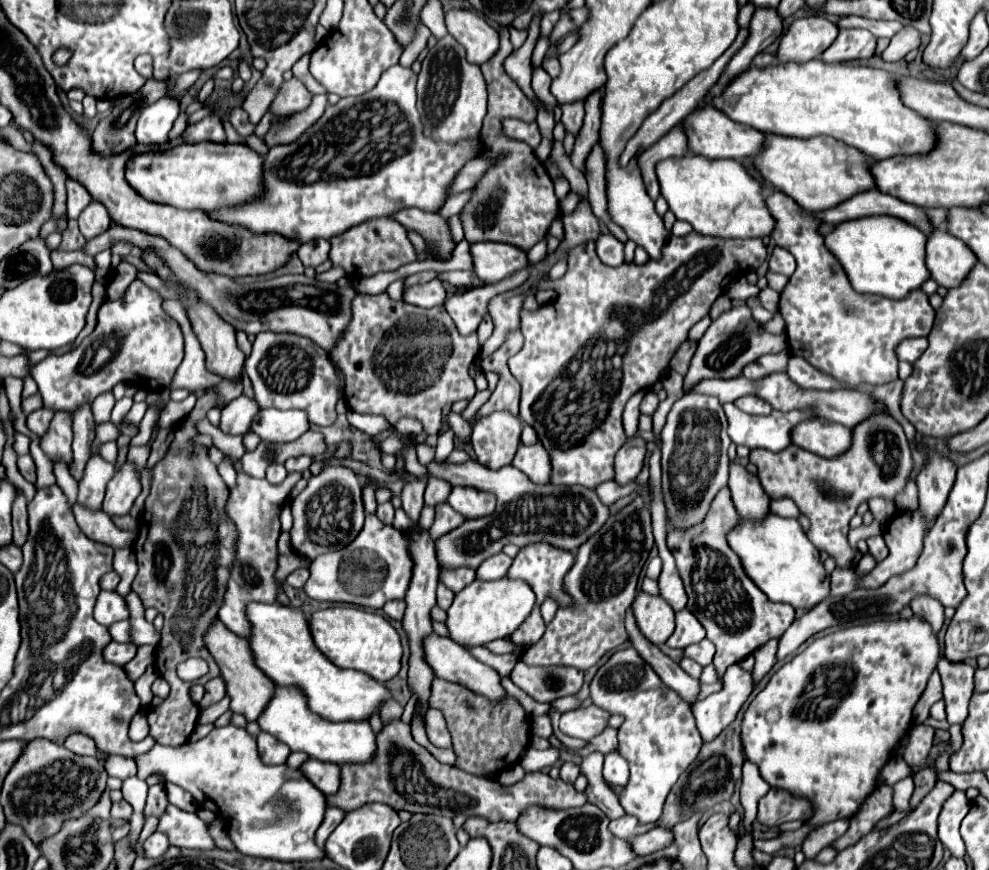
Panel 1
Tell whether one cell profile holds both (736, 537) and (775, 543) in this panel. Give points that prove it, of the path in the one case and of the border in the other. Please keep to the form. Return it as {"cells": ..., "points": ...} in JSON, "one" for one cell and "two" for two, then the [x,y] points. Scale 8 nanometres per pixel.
{"cells":"one","points":[[778,551],[777,543]]}

